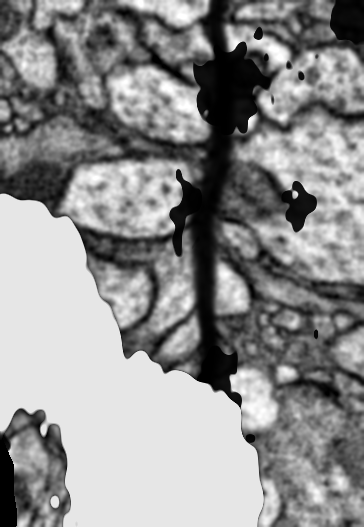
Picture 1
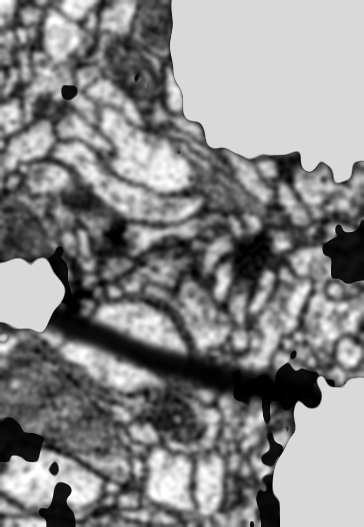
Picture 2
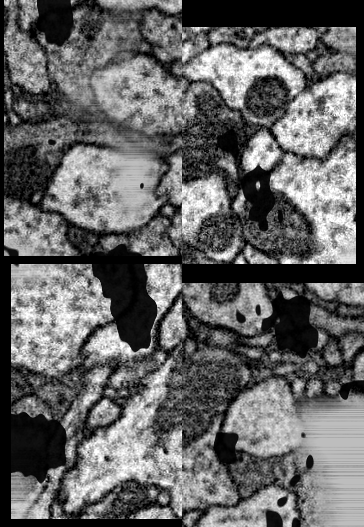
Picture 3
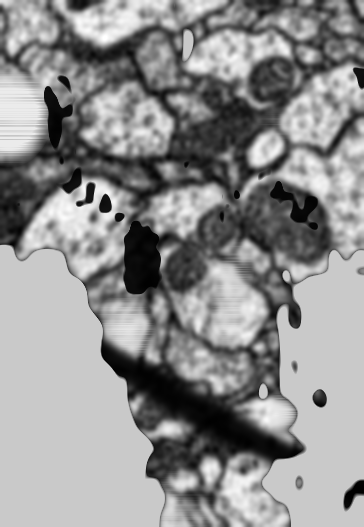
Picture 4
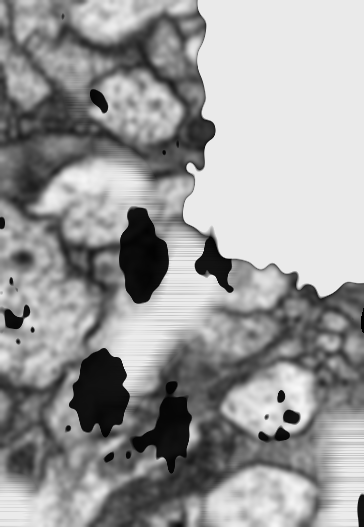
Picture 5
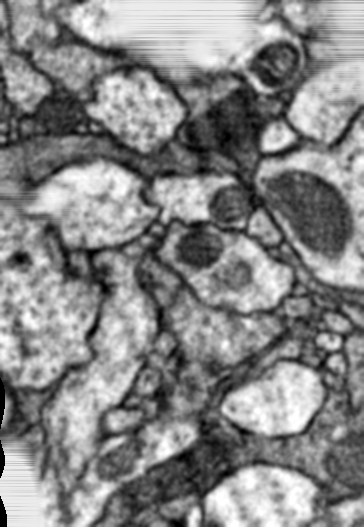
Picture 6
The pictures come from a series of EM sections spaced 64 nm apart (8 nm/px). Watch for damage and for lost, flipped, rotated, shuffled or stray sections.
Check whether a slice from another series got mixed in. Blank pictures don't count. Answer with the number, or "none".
2

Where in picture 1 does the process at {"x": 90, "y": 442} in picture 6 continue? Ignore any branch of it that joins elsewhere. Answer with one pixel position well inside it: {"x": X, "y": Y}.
{"x": 185, "y": 286}

